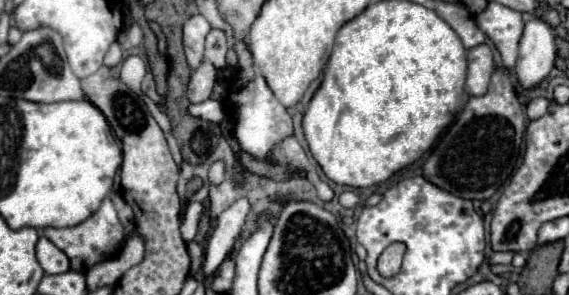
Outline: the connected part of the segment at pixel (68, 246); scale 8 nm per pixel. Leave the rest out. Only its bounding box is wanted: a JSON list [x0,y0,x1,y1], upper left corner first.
[44,198,124,272]

